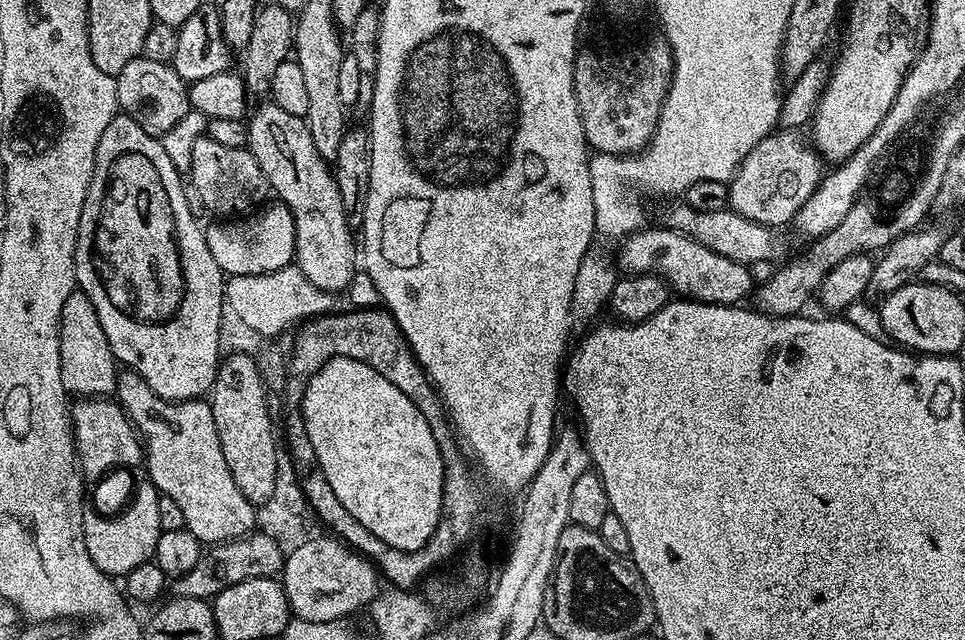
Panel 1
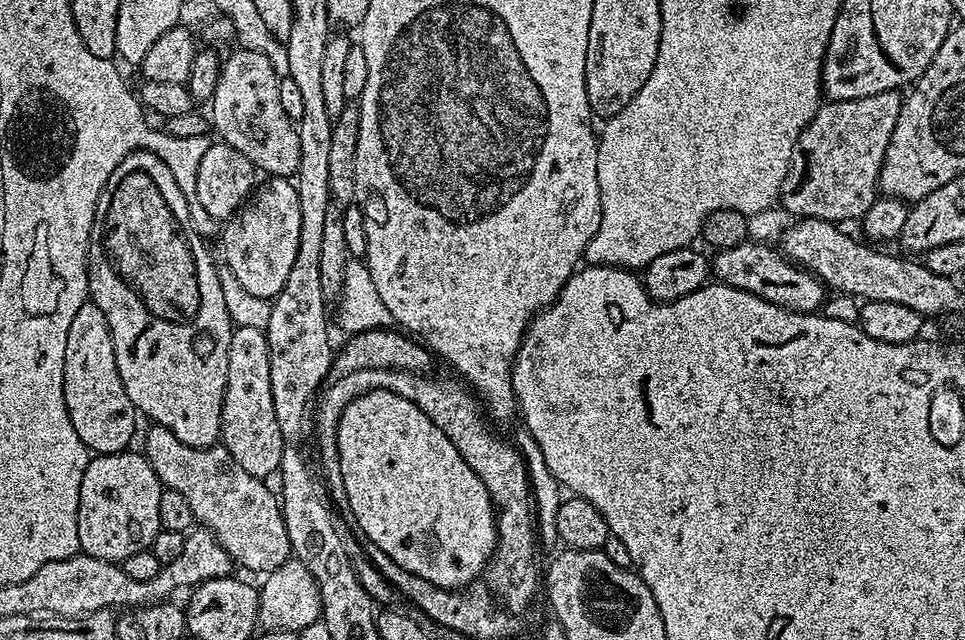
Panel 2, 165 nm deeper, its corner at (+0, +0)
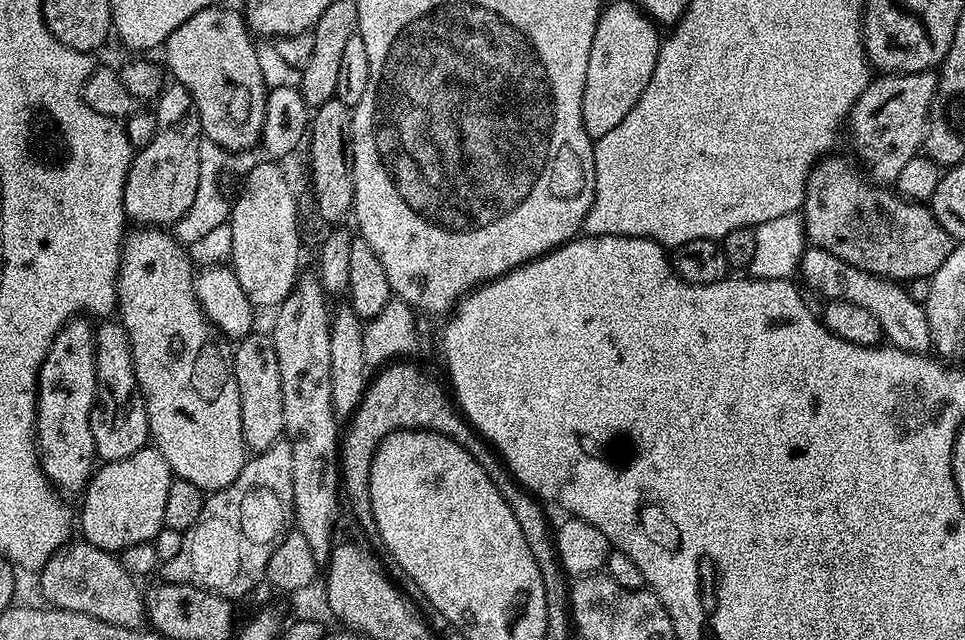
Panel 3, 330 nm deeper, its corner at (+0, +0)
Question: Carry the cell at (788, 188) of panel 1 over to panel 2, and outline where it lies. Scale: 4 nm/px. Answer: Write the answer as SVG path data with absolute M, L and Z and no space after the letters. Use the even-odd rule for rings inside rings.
M899 91L870 94L870 98L828 100L821 103L814 118L800 133L798 148L801 153L804 151L804 177L792 189L789 187L783 193L784 211L793 217L809 220L859 221L878 199L882 162L886 158L886 146L890 146L890 134L894 134L894 122L898 122L901 103L902 96Z

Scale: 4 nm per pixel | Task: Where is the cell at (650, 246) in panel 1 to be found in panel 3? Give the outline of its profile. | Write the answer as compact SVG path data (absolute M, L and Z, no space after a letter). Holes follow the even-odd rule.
M811 246L806 247L800 259L798 276L804 279L814 291L821 292L825 301L845 300L854 306L862 306L870 310L870 314L878 318L883 339L891 347L903 352L921 354L927 353L933 347L930 322L926 318L923 303L915 300L904 289L907 287L901 286L897 281L885 280L883 276L875 276L852 268L846 262L842 262L842 258Z

